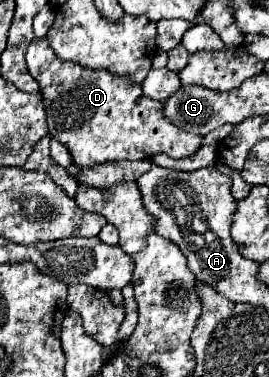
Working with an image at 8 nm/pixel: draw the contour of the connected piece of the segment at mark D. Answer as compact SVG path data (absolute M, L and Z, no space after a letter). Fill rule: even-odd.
M34 39L26 53L26 63L30 75L38 81L44 107L46 107L46 119L48 119L48 131L54 139L64 143L68 151L72 153L72 159L78 167L92 167L98 163L108 161L122 161L122 159L152 159L158 153L166 153L172 159L190 157L202 147L202 137L192 135L188 131L178 129L162 115L162 103L144 97L142 89L136 85L130 85L126 77L114 77L112 73L98 73L92 69L82 69L80 65L74 65L70 61L62 61L56 57L56 53L50 49L46 39Z

